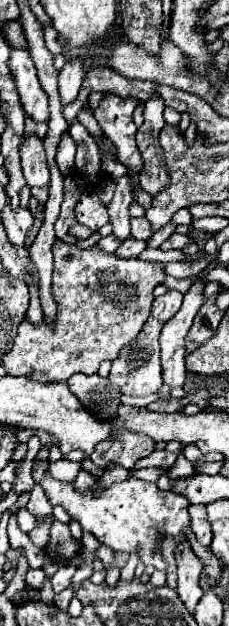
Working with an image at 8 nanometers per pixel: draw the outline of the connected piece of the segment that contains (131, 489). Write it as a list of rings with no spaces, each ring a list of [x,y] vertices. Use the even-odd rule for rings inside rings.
[[[48,462],[34,466],[34,480],[44,488],[50,504],[60,504],[72,518],[80,522],[82,530],[92,532],[100,544],[106,544],[114,552],[138,554],[144,566],[154,566],[156,570],[166,572],[168,564],[162,558],[162,540],[174,538],[176,546],[190,544],[188,536],[184,534],[184,530],[190,528],[188,500],[184,496],[160,490],[154,482],[144,482],[136,478],[112,484],[100,496],[92,496],[92,490],[86,494],[78,494],[72,484],[48,478],[44,474],[46,466]],[[160,534],[164,534],[164,538],[160,538]]]

